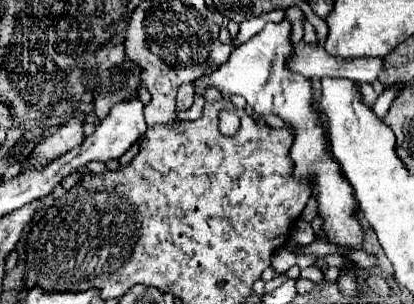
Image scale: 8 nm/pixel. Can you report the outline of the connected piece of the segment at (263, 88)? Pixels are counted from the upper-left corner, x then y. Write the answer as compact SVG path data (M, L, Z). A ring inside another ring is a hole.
M287 19L281 23L267 23L247 43L235 47L229 59L217 71L213 71L207 77L199 77L193 85L197 95L203 95L207 87L217 87L221 93L229 93L229 95L241 95L247 99L247 103L255 109L259 117L265 117L267 113L275 113L277 117L281 117L291 125L291 129L297 133L295 143L291 147L295 177L307 179L311 183L313 195L317 197L319 203L319 215L323 219L323 231L327 241L357 251L361 249L361 241L365 235L357 217L357 201L353 199L351 185L343 179L339 163L331 157L331 153L325 147L325 135L319 125L319 111L313 109L311 81L297 73L291 73L285 67L285 61L293 51L289 33L291 33L291 23Z

